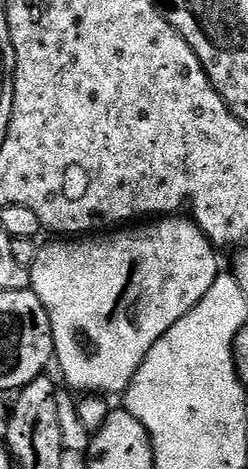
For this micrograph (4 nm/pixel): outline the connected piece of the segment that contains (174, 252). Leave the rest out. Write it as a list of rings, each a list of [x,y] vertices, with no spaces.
[[[164,215],[135,227],[124,227],[119,231],[105,232],[103,235],[84,235],[79,239],[52,239],[49,245],[41,244],[30,266],[30,288],[38,295],[38,299],[42,299],[48,312],[56,348],[54,361],[57,366],[60,364],[60,373],[69,385],[65,386],[80,395],[123,395],[130,387],[138,367],[142,367],[150,347],[154,347],[154,343],[158,343],[158,339],[162,339],[162,335],[166,335],[166,331],[170,331],[170,327],[174,327],[174,323],[178,323],[178,319],[182,319],[186,311],[193,309],[202,299],[202,295],[206,295],[206,291],[210,291],[214,279],[222,272],[222,266],[216,256],[218,251],[208,236],[198,228],[195,221],[184,215]]]

